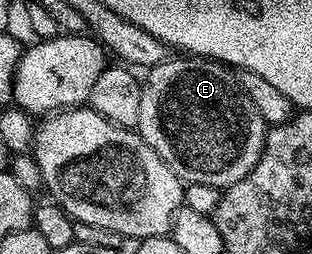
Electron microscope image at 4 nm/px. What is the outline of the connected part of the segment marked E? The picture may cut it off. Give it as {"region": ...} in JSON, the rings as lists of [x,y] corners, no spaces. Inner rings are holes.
{"region":[[[177,55],[174,57],[177,57],[174,61],[172,59],[160,61],[158,65],[152,66],[146,72],[149,74],[144,74],[141,86],[141,102],[139,103],[139,123],[135,126],[136,132],[140,133],[141,138],[156,151],[159,159],[163,159],[163,163],[167,163],[167,167],[171,167],[171,171],[175,171],[175,175],[181,178],[182,182],[207,183],[211,187],[224,191],[230,185],[239,183],[239,179],[243,179],[252,171],[255,163],[259,163],[267,132],[265,120],[263,115],[259,115],[259,111],[255,111],[255,103],[251,103],[251,99],[247,99],[247,95],[241,90],[241,84],[238,83],[236,76],[221,62],[192,55]]]}

